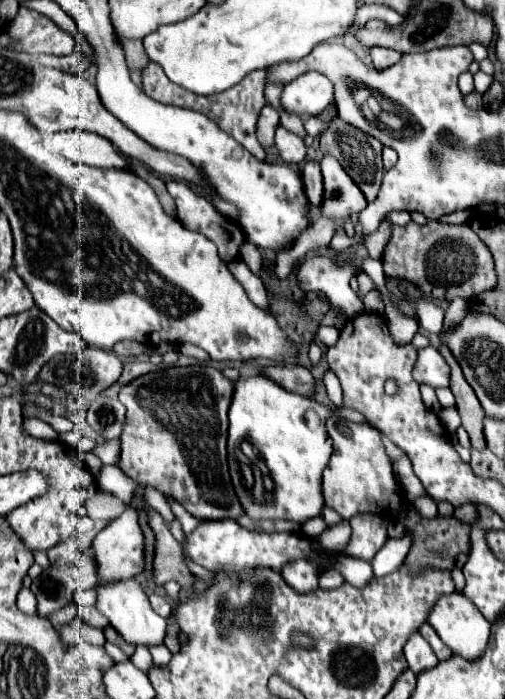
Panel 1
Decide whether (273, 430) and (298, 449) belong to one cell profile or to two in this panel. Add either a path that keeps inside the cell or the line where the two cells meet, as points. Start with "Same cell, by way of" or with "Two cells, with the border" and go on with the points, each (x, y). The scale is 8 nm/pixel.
Same cell, by way of (284, 441)

